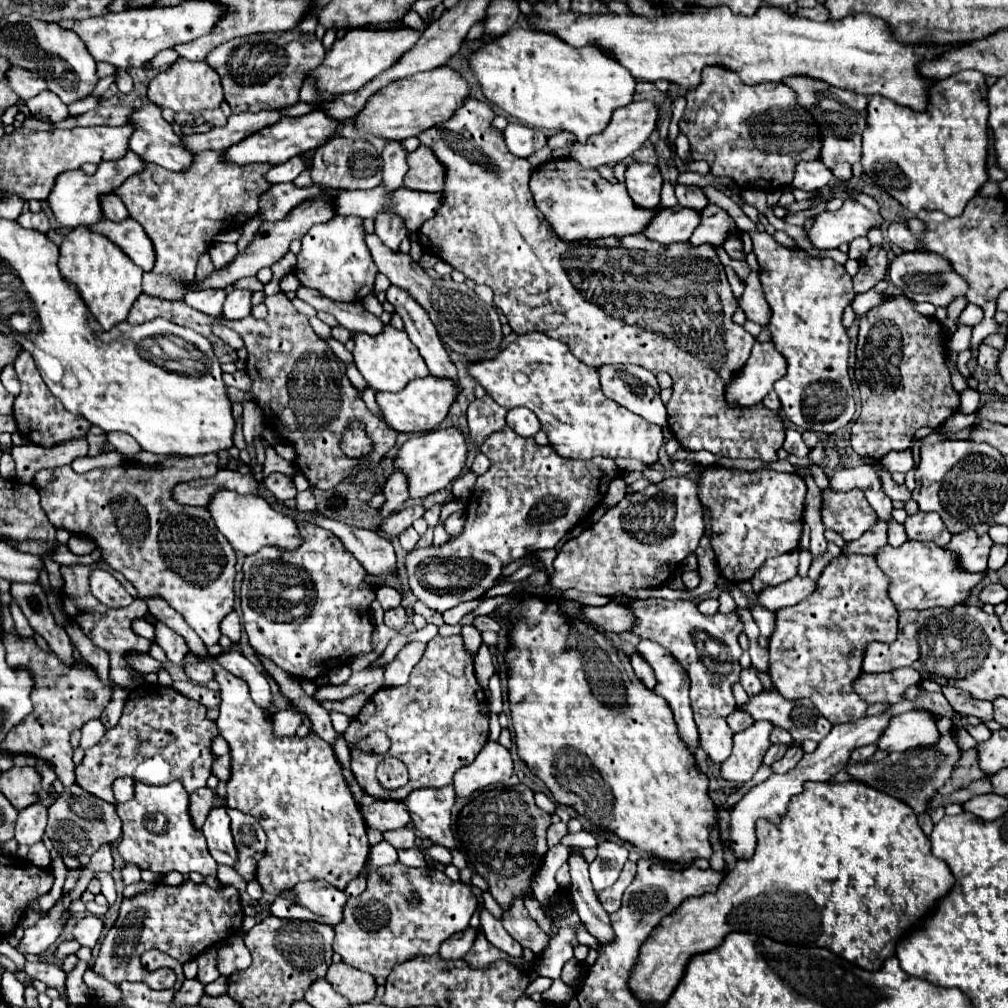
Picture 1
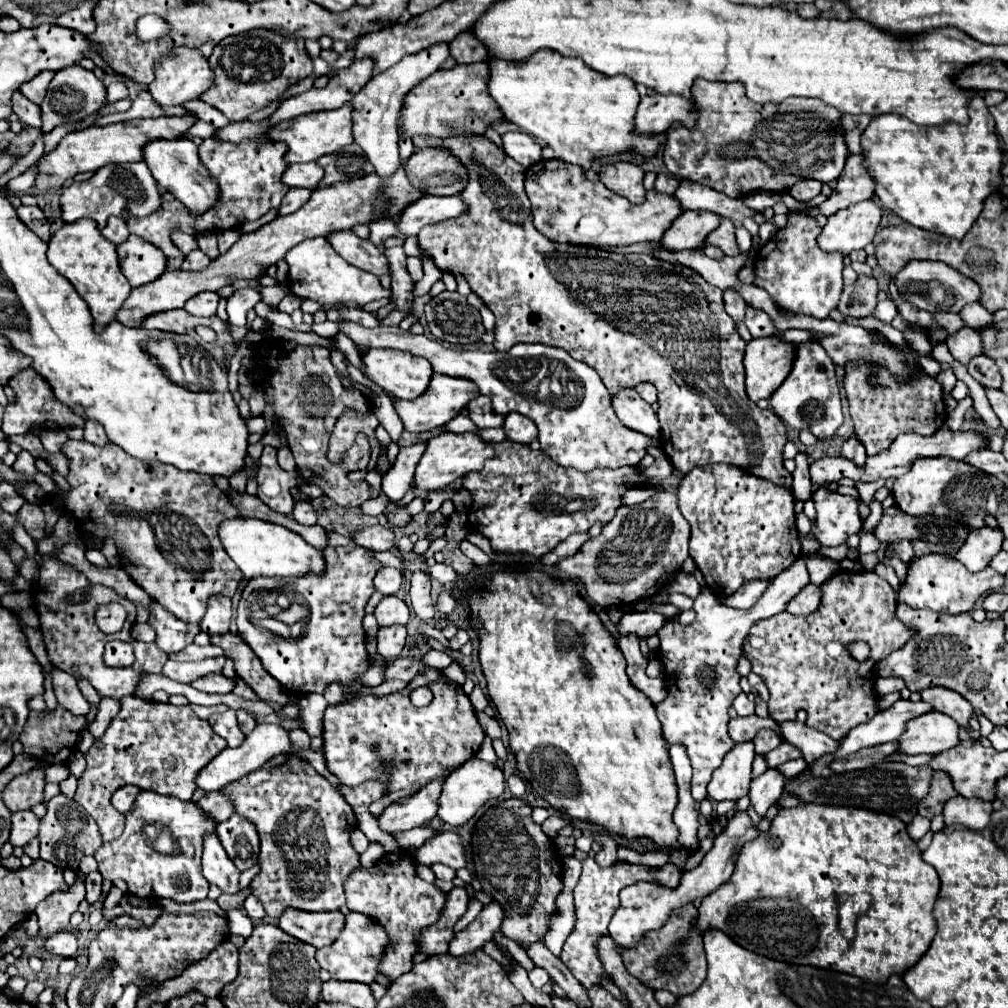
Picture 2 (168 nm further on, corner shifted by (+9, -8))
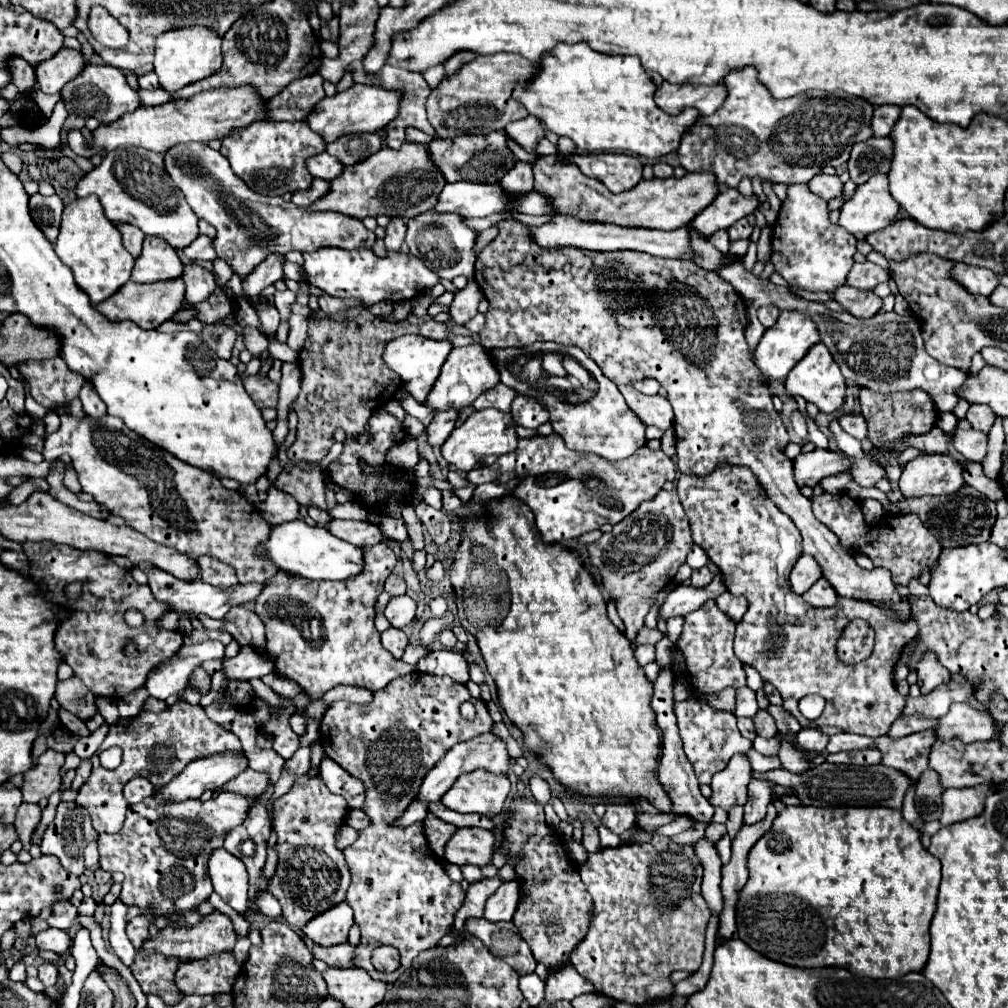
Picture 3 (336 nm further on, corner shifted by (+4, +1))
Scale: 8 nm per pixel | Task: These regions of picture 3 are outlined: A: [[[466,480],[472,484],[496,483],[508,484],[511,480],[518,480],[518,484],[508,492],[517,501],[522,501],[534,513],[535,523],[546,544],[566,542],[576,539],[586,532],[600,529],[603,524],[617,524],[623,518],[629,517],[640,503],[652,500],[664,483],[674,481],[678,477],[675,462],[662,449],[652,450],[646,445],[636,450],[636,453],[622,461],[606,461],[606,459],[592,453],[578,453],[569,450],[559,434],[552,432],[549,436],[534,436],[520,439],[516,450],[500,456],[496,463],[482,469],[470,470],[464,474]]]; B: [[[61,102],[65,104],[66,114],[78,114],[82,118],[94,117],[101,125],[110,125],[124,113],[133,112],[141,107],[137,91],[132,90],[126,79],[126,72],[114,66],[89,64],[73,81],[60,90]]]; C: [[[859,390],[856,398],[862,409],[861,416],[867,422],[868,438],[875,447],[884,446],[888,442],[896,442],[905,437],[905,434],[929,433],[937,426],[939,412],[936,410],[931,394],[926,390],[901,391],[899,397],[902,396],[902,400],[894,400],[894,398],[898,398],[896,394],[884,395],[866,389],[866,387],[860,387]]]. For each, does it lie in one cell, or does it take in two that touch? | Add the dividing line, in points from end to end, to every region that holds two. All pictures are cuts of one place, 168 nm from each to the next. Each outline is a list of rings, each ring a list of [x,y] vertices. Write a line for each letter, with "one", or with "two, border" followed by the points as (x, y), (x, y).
A: one
B: one
C: one

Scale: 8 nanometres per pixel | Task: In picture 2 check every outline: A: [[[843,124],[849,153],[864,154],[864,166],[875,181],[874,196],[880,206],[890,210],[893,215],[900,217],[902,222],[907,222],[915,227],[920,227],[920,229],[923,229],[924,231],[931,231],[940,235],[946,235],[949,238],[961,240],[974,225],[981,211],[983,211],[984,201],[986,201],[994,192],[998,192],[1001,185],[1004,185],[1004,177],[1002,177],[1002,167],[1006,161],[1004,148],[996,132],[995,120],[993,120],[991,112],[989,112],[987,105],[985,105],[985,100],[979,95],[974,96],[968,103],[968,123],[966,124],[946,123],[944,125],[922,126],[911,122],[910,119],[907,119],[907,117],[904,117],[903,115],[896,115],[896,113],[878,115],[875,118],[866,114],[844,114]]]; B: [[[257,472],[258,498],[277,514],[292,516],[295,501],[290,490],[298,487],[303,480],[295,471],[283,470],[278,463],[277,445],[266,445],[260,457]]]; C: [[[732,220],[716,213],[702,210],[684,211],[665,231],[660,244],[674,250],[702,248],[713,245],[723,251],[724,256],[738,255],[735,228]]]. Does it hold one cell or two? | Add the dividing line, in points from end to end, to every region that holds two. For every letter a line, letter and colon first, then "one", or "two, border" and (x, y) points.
A: two, border (873, 118), (861, 135), (860, 143), (863, 152)
B: one
C: two, border (722, 218), (719, 225), (703, 241), (704, 244)

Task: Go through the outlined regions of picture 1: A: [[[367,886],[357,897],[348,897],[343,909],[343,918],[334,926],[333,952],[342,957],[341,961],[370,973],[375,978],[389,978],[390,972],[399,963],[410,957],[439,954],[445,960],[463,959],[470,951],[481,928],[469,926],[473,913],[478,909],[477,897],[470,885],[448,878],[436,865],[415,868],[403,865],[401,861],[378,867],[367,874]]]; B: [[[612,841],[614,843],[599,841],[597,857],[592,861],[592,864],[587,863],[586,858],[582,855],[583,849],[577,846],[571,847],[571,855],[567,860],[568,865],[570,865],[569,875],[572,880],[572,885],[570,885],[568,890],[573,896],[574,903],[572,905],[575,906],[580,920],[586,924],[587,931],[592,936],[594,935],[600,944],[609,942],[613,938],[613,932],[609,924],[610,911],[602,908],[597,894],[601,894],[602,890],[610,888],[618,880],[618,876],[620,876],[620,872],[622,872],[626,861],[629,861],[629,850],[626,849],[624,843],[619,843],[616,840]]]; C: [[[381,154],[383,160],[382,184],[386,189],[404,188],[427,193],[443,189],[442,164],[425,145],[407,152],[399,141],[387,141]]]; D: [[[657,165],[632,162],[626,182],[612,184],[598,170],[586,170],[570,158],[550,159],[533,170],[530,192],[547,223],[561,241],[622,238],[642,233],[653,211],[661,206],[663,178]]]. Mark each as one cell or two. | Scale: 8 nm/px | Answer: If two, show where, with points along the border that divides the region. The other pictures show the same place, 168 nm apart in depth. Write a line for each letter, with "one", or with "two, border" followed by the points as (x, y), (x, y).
A: two, border (469, 926), (446, 938), (438, 948), (439, 953)
B: two, border (589, 864), (588, 875), (590, 885), (596, 894)
C: two, border (407, 152), (405, 154), (407, 170), (402, 177), (403, 185)
D: two, border (625, 184), (627, 195), (633, 203), (639, 208), (652, 212)

